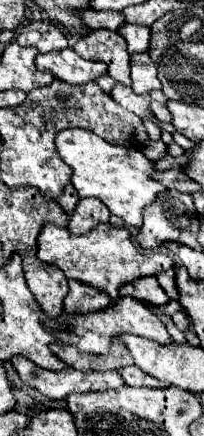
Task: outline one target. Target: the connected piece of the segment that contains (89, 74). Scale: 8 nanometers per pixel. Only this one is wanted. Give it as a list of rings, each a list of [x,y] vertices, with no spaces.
[[[58,49],[36,55],[36,67],[40,71],[52,71],[54,77],[66,83],[88,83],[106,71],[102,61],[82,59],[74,49]]]

